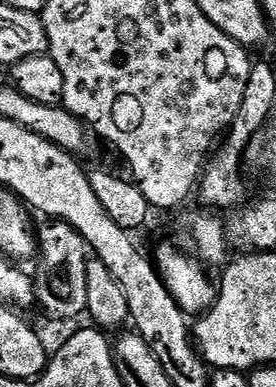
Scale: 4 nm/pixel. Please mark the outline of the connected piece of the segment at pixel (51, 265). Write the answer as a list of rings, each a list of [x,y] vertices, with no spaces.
[[[58,220],[50,221],[49,223],[46,223],[47,226],[42,230],[42,232],[39,232],[38,238],[37,238],[37,263],[39,262],[37,266],[37,274],[33,276],[33,281],[35,283],[35,297],[36,301],[38,302],[38,305],[42,308],[42,306],[45,308],[46,314],[53,320],[71,320],[73,318],[79,317],[81,314],[82,316],[88,311],[87,304],[88,304],[88,298],[87,298],[87,278],[86,278],[86,266],[89,259],[89,247],[84,240],[84,237],[81,236],[79,232],[77,232],[74,227],[69,225],[67,222],[60,222]]]

